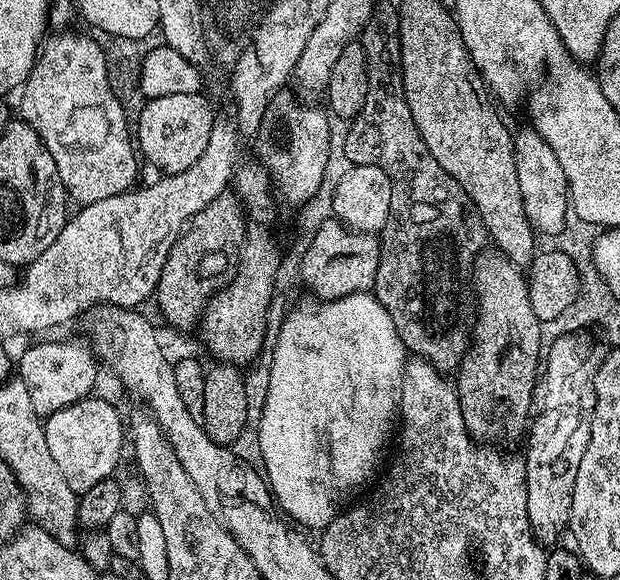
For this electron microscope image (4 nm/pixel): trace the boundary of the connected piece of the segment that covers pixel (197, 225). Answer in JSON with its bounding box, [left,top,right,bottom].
[153,191,249,330]

